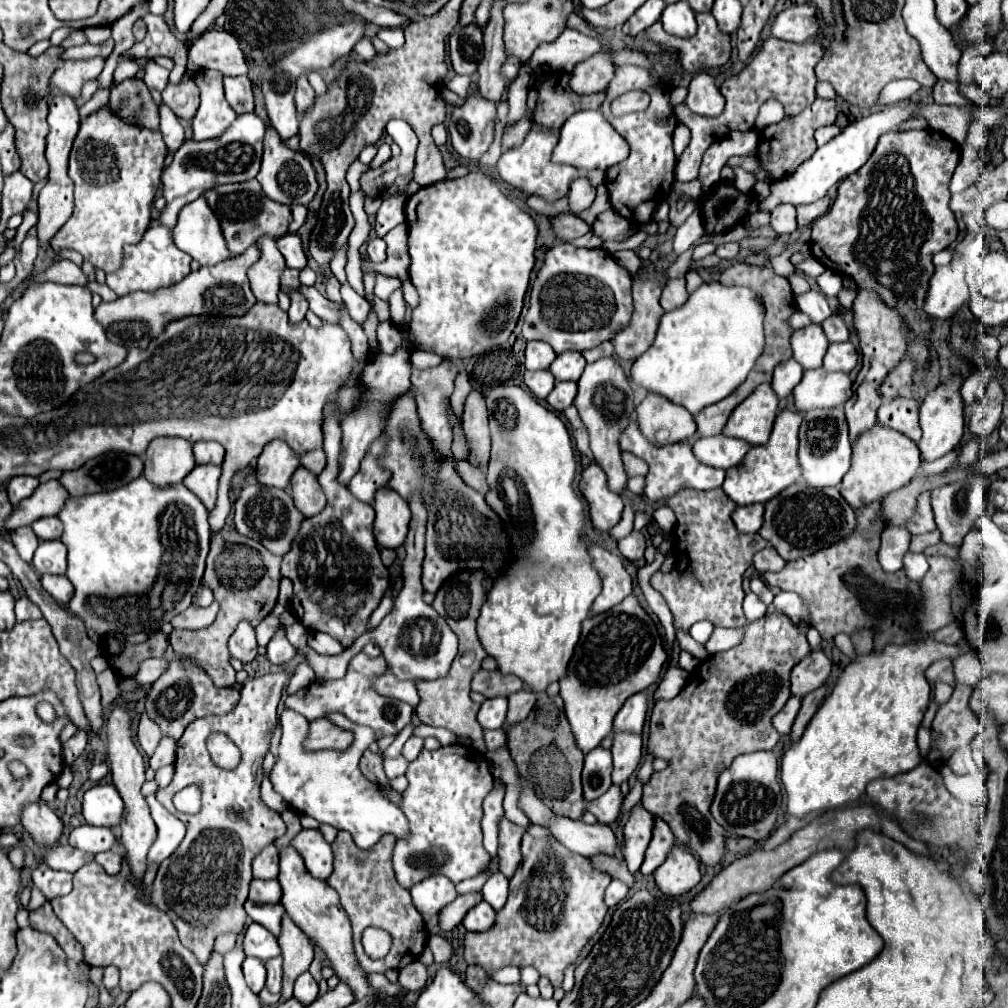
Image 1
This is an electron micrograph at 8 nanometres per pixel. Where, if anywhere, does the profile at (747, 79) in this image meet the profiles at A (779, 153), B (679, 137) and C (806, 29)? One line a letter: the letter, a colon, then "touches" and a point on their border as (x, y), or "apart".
A: touches (801, 111)
B: touches (690, 136)
C: touches (792, 41)

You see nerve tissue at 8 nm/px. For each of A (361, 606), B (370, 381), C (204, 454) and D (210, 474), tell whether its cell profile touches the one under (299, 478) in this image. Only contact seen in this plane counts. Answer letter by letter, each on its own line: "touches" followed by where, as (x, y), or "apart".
A: touches (325, 499)
B: apart
C: apart
D: apart

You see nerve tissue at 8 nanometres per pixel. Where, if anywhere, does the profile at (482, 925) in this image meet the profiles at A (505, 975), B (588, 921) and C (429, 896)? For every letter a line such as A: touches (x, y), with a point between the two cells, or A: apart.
A: apart
B: touches (489, 928)
C: apart

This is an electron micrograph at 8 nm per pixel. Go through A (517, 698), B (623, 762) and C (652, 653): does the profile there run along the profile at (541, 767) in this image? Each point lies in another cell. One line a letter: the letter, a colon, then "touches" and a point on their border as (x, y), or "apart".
A: touches (527, 716)
B: apart
C: touches (570, 725)

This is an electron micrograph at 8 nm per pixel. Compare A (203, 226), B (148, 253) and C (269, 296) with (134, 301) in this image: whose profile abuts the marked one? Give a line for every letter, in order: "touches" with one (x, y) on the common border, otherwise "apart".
A: touches (216, 263)
B: touches (156, 289)
C: touches (249, 268)

